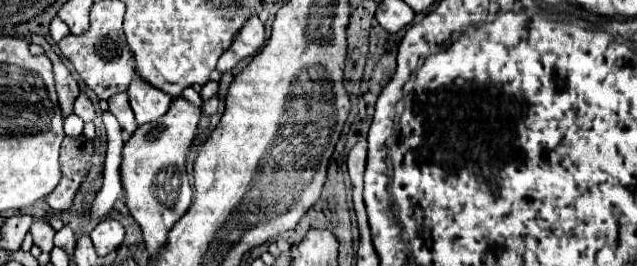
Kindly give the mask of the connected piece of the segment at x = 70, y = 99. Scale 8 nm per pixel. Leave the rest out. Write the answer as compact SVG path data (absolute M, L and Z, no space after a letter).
M32 34L32 42L40 44L44 48L44 54L52 60L54 64L54 76L56 76L56 92L58 92L58 104L62 108L62 118L70 116L72 114L72 106L74 106L74 100L78 98L80 94L80 88L76 84L76 80L72 78L70 70L66 68L66 64L62 62L62 58L54 52L54 48L42 38L42 36L36 36Z

